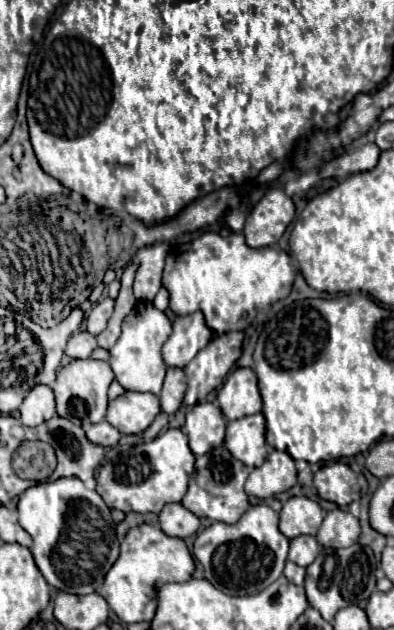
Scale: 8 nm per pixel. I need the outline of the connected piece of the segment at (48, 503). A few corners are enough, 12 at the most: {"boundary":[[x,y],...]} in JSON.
{"boundary":[[68,476],[18,500],[50,586],[98,592],[120,554],[110,508]]}

